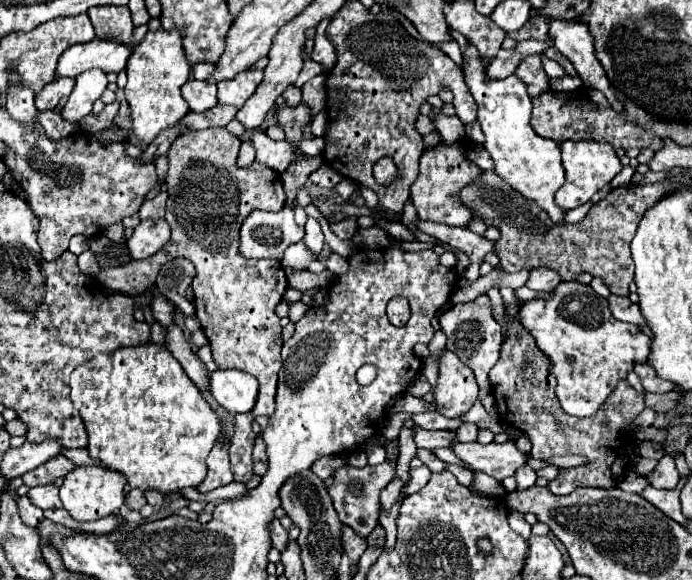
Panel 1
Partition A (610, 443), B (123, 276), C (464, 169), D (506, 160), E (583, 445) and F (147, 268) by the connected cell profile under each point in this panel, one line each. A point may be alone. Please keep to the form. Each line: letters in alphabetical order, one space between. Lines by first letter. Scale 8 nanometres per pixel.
A E
B F
C
D

